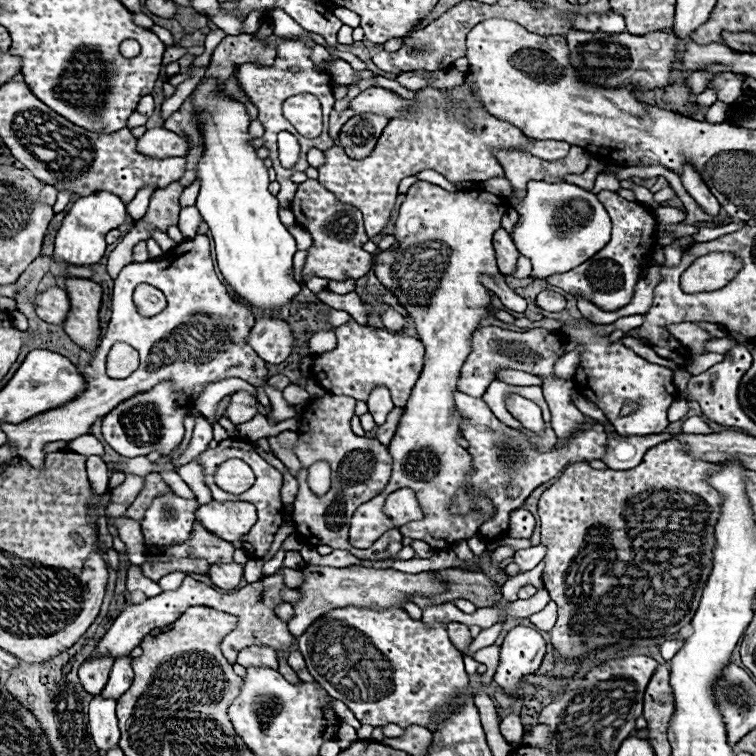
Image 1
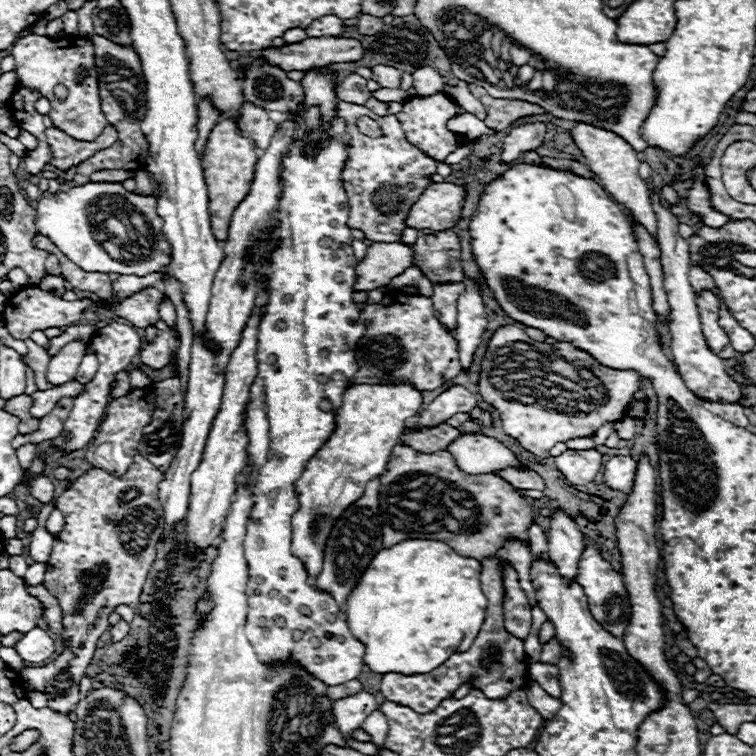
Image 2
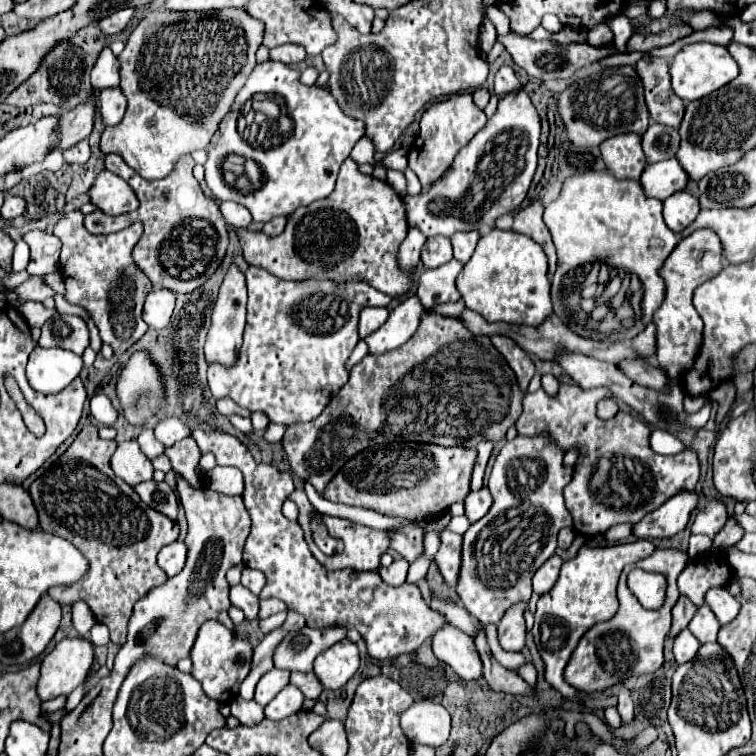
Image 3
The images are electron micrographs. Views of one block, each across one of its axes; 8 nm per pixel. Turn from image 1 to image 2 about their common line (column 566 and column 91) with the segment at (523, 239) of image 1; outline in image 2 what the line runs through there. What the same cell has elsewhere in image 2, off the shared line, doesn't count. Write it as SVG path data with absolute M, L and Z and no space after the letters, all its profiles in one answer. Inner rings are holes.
M90 182L90 184L82 184L82 186L72 186L68 188L66 192L58 192L58 194L42 194L34 208L36 208L36 230L42 234L42 236L48 236L56 246L58 250L74 264L78 264L82 270L86 272L108 272L108 274L136 274L136 276L144 276L148 272L158 272L162 266L170 264L170 254L166 252L166 256L148 256L146 260L140 260L140 262L130 262L130 264L124 264L124 262L118 262L114 258L108 256L108 252L98 244L98 240L94 238L94 232L90 228L90 222L88 222L88 208L90 204L96 200L96 198L102 198L102 196L120 196L124 198L136 212L140 212L146 222L154 228L156 226L156 220L158 216L154 214L156 210L156 196L136 196L128 190L122 188L122 184L114 184L114 182Z

